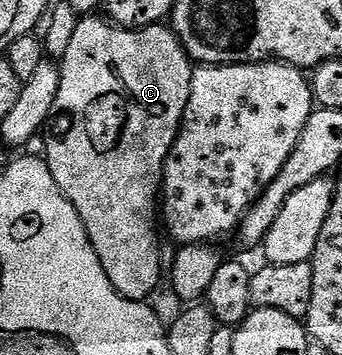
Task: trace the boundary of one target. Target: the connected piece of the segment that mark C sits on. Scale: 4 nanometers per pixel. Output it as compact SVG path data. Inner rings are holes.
M100 17L80 18L77 30L69 41L69 49L65 49L62 60L59 63L61 73L61 89L57 89L57 101L53 101L49 131L52 135L46 136L47 153L46 160L49 165L49 173L53 173L53 181L61 189L61 193L77 209L81 221L85 225L85 233L89 233L89 241L99 258L101 269L105 269L105 277L113 285L115 292L134 303L150 300L150 295L159 287L159 278L164 278L165 270L159 259L161 240L155 232L155 219L157 223L157 204L161 199L161 184L163 182L163 166L167 164L169 153L173 149L173 141L179 132L179 126L185 113L185 105L189 105L189 93L191 92L191 72L193 60L187 55L181 41L175 36L174 30L167 25L153 27L116 27L106 18Z

